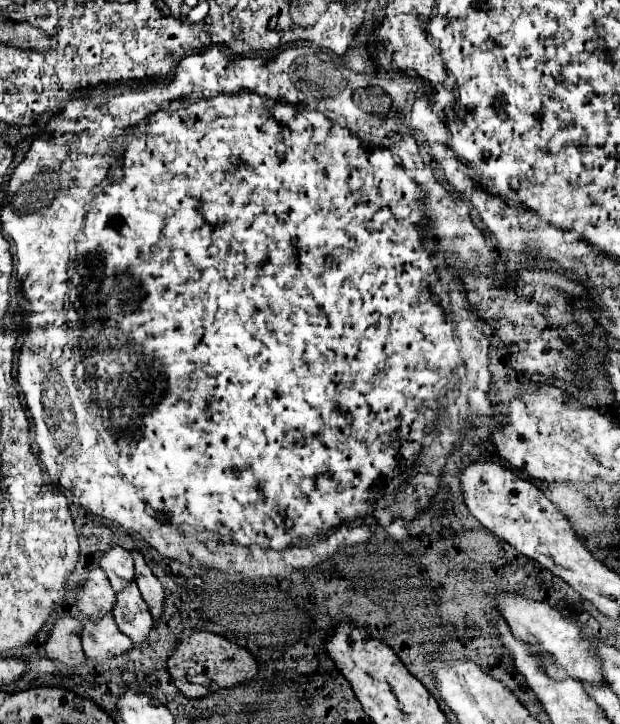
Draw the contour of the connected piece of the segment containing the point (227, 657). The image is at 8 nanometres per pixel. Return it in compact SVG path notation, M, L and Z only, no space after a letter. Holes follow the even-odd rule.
M183 630L175 642L175 652L167 660L167 670L175 686L187 698L201 698L211 690L231 688L237 682L251 680L257 674L257 662L245 648L229 642L219 634L201 630ZM203 680L209 680L209 684L205 684Z

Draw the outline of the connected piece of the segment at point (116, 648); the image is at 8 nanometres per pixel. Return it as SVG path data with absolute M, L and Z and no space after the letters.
M103 614L103 618L99 620L79 616L79 620L83 622L81 630L83 652L87 658L95 662L103 662L107 658L123 654L133 646L133 642L119 632L111 614Z

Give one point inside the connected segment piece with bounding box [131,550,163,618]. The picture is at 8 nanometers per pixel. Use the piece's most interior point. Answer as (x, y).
(152, 592)

